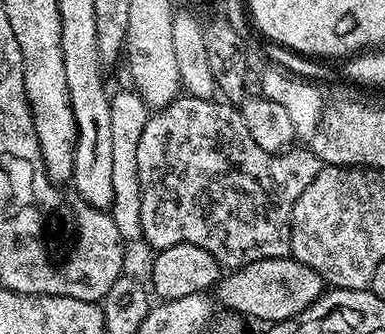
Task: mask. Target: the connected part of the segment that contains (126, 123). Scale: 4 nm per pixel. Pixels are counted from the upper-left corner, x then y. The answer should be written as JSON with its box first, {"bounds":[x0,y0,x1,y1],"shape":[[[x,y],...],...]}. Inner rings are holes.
{"bounds":[109,89,149,241],"shape":[[[128,89],[110,96],[109,118],[113,124],[113,201],[109,208],[111,220],[117,225],[124,241],[138,240],[141,229],[141,192],[137,173],[137,147],[141,142],[141,133],[147,124],[149,108],[138,91]]]}

